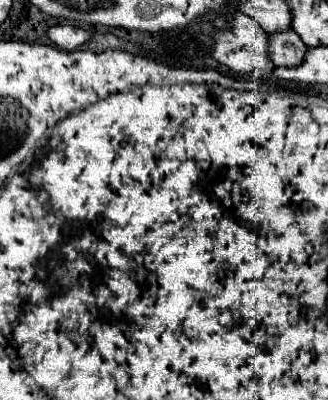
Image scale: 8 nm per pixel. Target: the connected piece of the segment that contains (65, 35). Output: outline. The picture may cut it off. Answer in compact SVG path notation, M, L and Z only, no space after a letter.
M57 25L49 29L49 39L59 47L59 49L79 49L83 43L91 39L91 33L79 27L71 25Z

